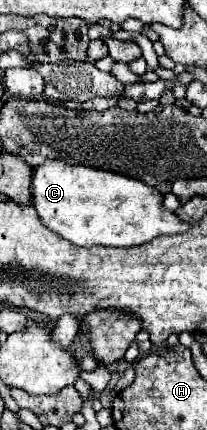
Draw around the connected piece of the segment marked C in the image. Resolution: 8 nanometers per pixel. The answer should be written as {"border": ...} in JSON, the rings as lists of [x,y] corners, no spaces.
{"border":[[[46,160],[36,166],[32,196],[42,222],[76,246],[130,248],[146,244],[160,234],[176,234],[182,226],[180,218],[164,208],[164,194],[158,188],[82,164],[68,166],[64,162]]]}

